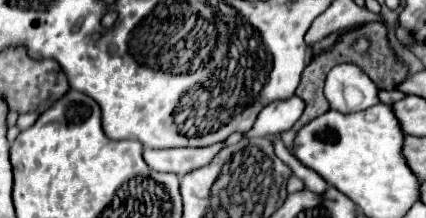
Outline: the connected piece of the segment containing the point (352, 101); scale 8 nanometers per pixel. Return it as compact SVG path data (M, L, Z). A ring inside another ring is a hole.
M356 64L334 66L328 72L324 94L330 102L330 108L344 114L366 110L378 104L376 84Z

